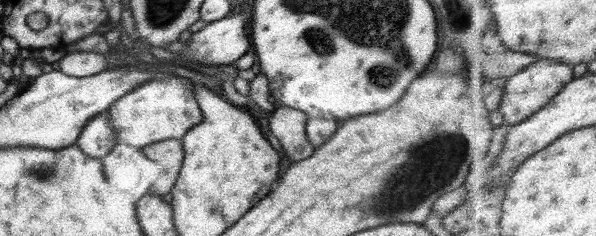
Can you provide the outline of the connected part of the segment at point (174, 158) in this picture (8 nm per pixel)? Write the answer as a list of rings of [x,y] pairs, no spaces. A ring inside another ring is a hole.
[[[181,139],[161,140],[144,146],[141,150],[149,160],[155,161],[163,170],[163,173],[153,183],[150,194],[169,194],[184,161],[184,148]]]

